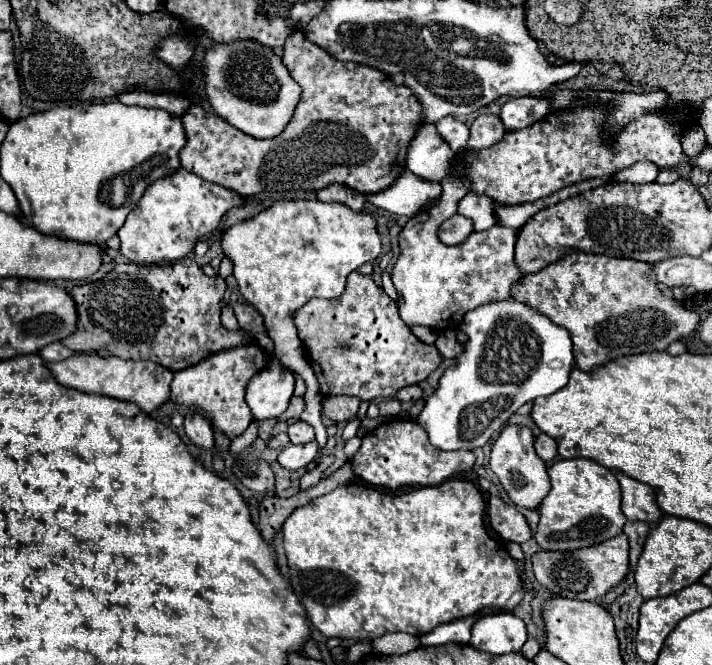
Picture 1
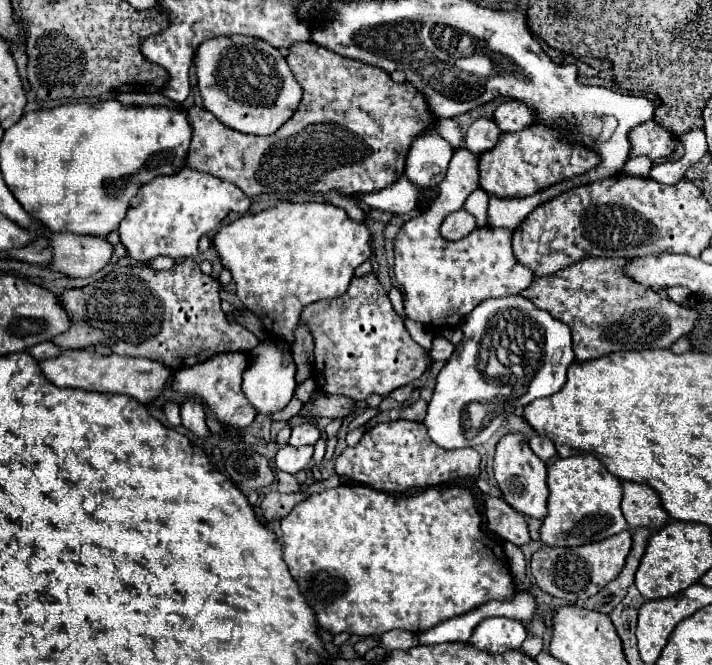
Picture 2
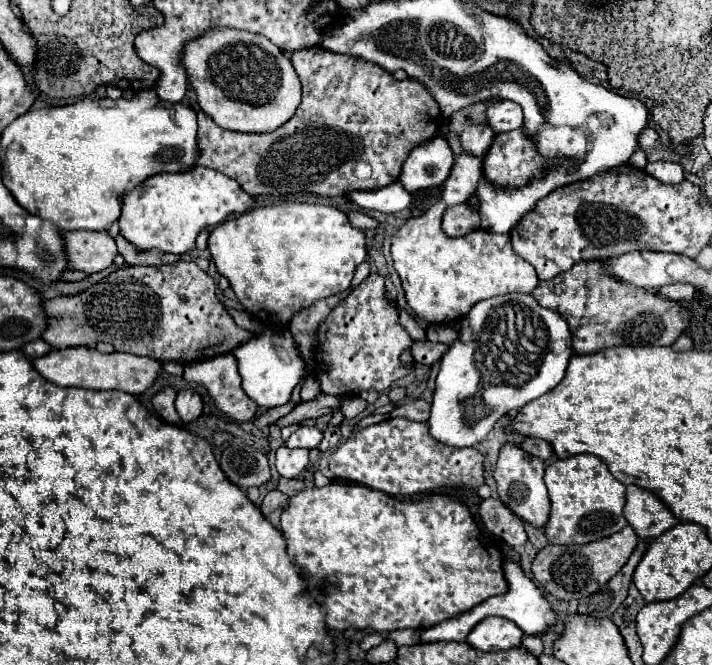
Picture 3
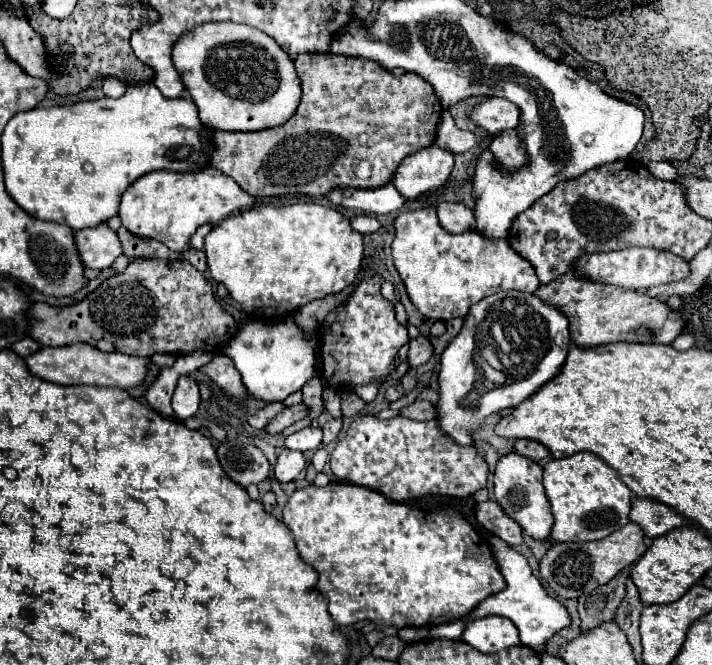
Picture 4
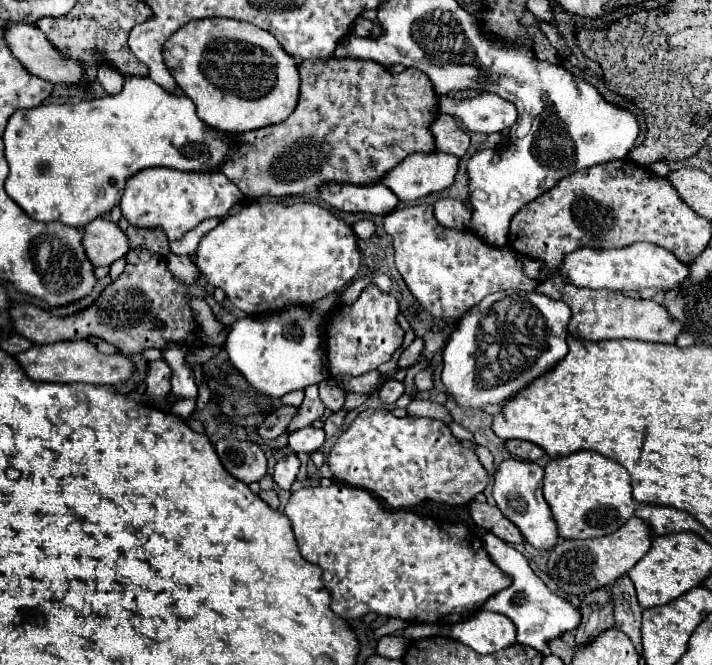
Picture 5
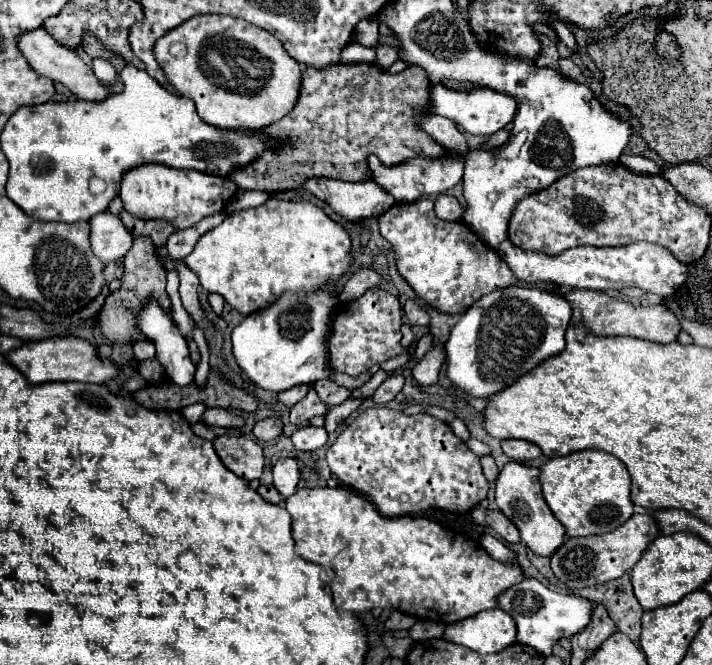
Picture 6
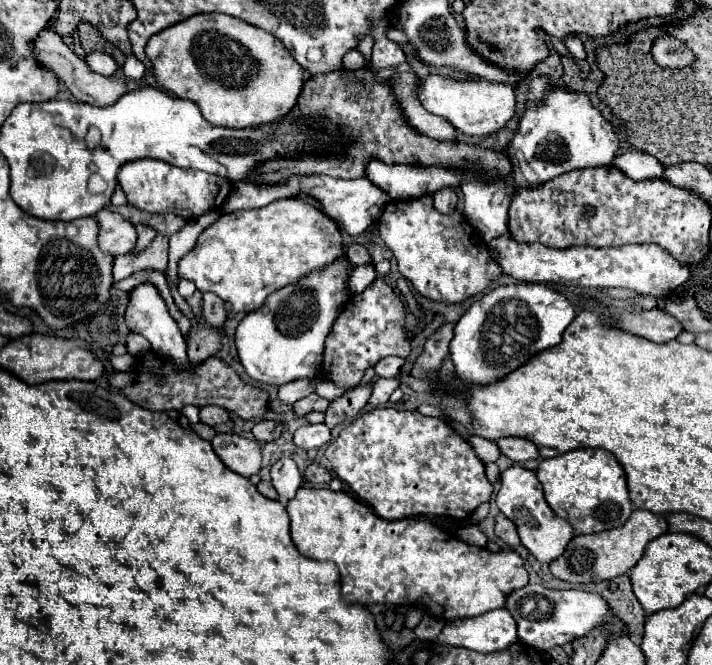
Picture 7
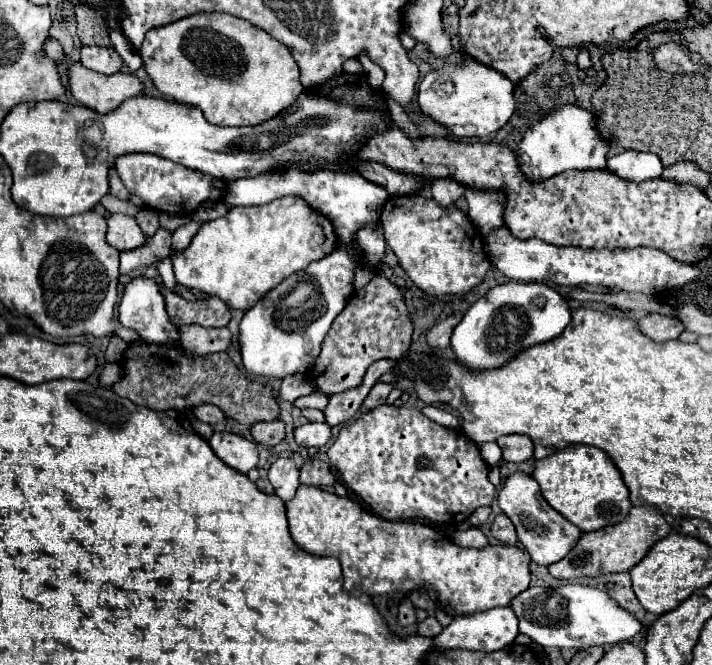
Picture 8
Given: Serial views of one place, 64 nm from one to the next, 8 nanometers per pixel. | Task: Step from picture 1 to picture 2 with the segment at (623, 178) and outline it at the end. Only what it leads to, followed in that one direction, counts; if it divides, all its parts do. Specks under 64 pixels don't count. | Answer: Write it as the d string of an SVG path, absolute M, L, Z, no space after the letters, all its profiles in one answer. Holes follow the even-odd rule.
M638 156L638 158L628 160L620 172L626 174L626 176L644 176L644 178L650 178L650 168L652 168L650 158Z

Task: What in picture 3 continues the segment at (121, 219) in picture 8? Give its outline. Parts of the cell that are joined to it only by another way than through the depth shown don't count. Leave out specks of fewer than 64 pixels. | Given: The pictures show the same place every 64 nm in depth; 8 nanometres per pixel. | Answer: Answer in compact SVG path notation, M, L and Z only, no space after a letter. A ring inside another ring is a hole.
M66 232L62 240L70 270L94 274L108 268L118 254L108 232Z

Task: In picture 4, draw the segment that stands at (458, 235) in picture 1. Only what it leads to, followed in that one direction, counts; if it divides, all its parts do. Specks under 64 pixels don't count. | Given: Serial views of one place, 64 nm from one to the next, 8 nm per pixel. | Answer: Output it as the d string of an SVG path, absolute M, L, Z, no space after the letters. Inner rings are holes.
M444 202L438 206L438 220L450 234L462 234L476 228L476 218L470 208L460 202Z

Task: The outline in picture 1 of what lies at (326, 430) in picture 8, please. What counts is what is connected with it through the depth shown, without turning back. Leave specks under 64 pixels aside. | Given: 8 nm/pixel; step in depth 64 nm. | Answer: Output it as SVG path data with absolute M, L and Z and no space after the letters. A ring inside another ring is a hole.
M296 420L288 428L288 436L290 436L292 444L306 444L306 442L314 440L314 428L310 424L306 424L304 420Z

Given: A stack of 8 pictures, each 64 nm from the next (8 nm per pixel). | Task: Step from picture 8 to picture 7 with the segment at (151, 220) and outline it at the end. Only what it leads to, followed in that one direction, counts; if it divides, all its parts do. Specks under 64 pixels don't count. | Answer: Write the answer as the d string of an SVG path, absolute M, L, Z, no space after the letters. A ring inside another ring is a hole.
M140 224L136 230L138 230L138 240L136 240L136 246L134 246L132 254L138 254L138 252L146 250L146 248L150 246L150 242L154 240L154 236L156 236L156 232L154 232L152 228L146 228L146 226L142 226L142 224Z

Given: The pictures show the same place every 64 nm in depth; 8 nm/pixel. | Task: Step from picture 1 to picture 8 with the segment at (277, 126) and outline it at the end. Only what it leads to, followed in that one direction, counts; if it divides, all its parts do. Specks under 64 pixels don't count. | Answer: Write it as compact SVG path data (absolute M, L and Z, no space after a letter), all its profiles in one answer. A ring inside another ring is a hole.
M196 14L172 22L164 28L154 28L146 34L142 44L142 62L156 88L172 98L192 106L198 106L204 118L216 126L256 126L272 120L286 108L290 108L304 92L300 84L300 68L290 50L280 44L268 32L248 24L242 18L230 14Z

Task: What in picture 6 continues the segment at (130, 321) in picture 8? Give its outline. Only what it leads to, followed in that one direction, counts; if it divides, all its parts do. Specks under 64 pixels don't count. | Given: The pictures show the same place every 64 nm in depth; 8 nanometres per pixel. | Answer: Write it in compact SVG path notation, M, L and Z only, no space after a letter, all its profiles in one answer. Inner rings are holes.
M148 300L146 308L138 314L140 330L154 340L156 344L156 358L164 366L168 378L176 386L190 386L194 382L194 364L190 360L188 342L174 328L170 316L154 302Z

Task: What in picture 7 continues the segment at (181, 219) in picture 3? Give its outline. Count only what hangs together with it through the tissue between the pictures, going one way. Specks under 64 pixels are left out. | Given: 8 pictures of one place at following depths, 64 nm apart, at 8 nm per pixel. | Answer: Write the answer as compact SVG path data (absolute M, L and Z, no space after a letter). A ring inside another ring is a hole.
M150 158L124 164L118 172L118 182L132 208L150 214L176 214L184 220L196 220L202 214L220 208L232 190L232 182L220 176L212 176L200 170L182 170Z

